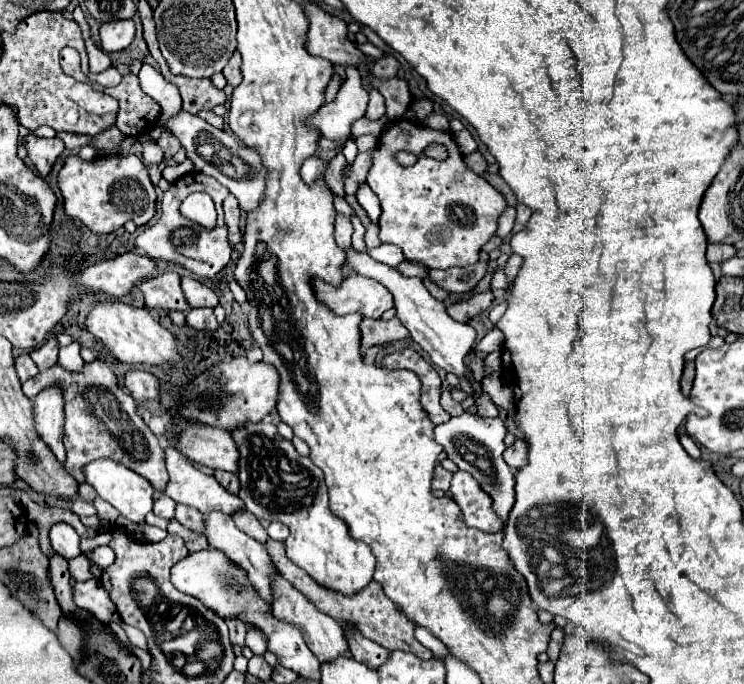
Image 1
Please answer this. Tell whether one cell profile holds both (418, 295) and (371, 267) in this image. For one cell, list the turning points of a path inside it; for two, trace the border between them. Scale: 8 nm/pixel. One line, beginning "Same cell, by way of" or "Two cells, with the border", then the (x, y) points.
Same cell, by way of (395, 283)

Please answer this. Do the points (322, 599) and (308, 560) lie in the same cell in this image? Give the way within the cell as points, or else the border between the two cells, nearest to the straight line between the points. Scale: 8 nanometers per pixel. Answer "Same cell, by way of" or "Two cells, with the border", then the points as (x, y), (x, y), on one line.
Two cells, with the border (284, 543), (287, 558), (303, 568), (324, 589), (335, 591), (344, 597), (354, 597), (355, 594), (366, 589), (374, 581)

